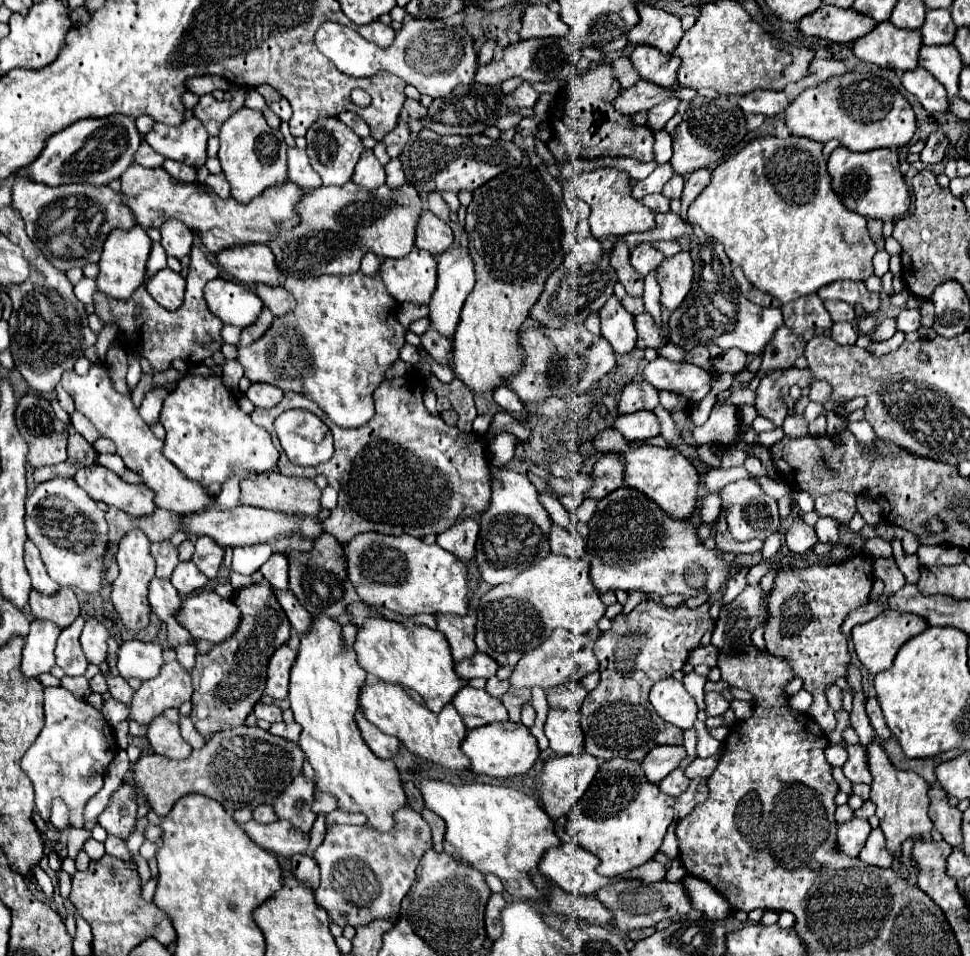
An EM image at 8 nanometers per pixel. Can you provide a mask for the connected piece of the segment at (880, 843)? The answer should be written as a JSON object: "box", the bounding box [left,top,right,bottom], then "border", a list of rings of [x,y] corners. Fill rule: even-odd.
{"box":[859,827,895,867],"border":[[[877,827],[869,833],[869,839],[865,843],[865,847],[861,849],[859,857],[865,861],[865,863],[871,863],[871,865],[877,865],[877,867],[891,867],[895,857],[889,853],[889,849],[885,847],[885,837],[883,837],[883,831]]]}

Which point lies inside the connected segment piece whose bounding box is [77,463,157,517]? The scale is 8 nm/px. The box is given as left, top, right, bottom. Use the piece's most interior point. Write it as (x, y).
(101, 484)

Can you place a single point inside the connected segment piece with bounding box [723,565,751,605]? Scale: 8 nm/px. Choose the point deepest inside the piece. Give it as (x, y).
(736, 584)

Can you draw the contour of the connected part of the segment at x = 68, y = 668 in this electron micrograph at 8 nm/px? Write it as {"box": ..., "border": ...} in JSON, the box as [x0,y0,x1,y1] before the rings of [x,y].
{"box":[55,619,87,675],"border":[[[75,619],[75,623],[71,623],[71,627],[63,629],[59,639],[57,639],[57,649],[55,649],[55,657],[57,657],[57,665],[65,671],[65,675],[83,675],[87,669],[87,659],[85,653],[79,645],[79,635],[83,629],[83,619]]]}

